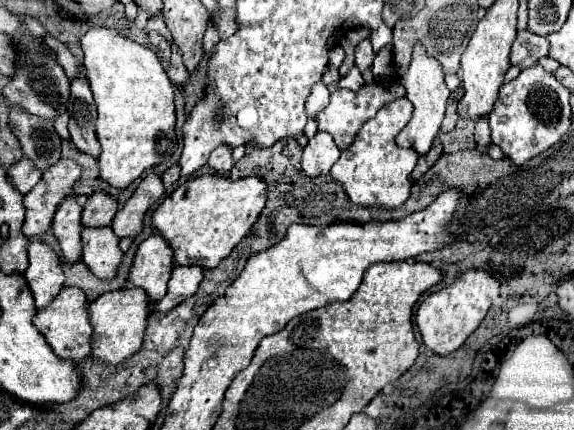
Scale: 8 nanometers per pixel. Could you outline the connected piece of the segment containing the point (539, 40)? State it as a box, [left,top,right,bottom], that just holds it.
[510,29,548,69]

